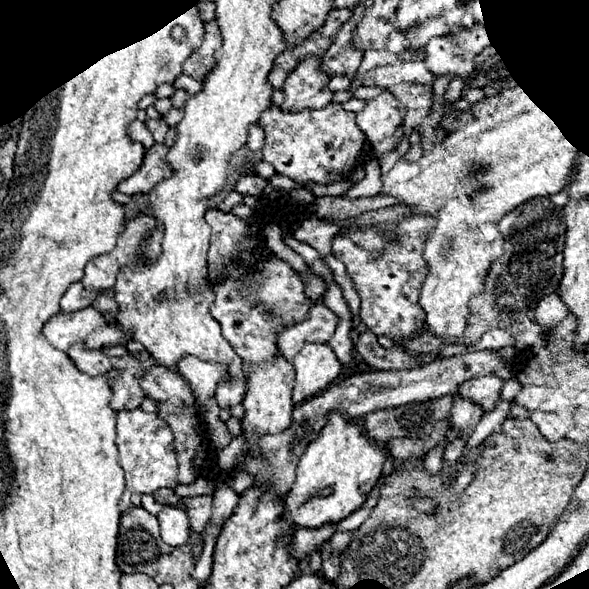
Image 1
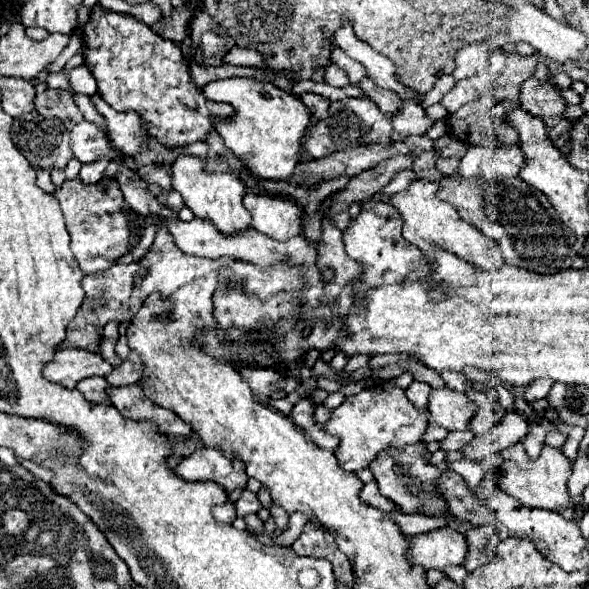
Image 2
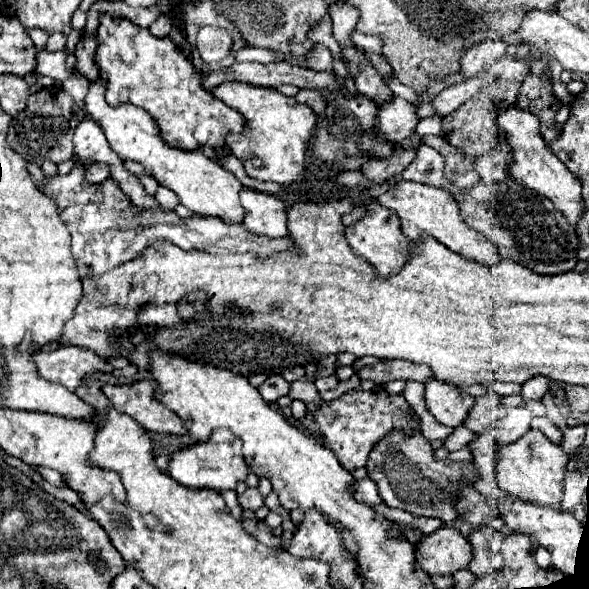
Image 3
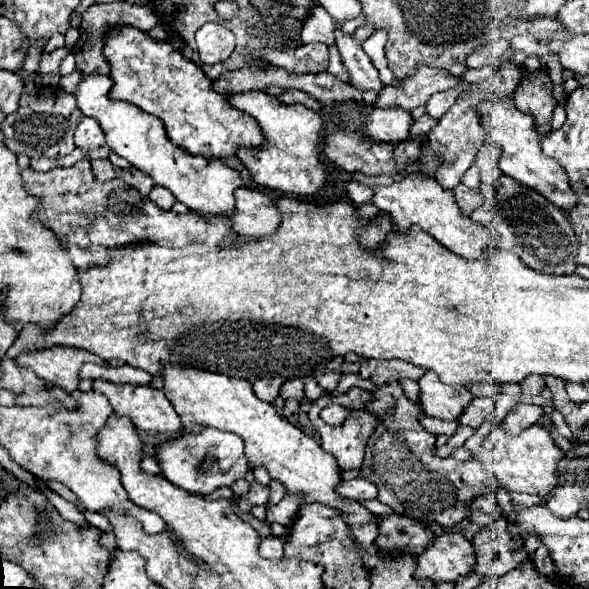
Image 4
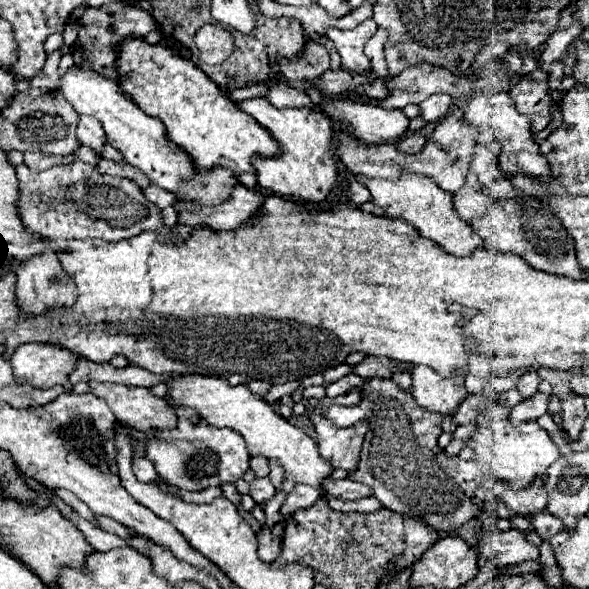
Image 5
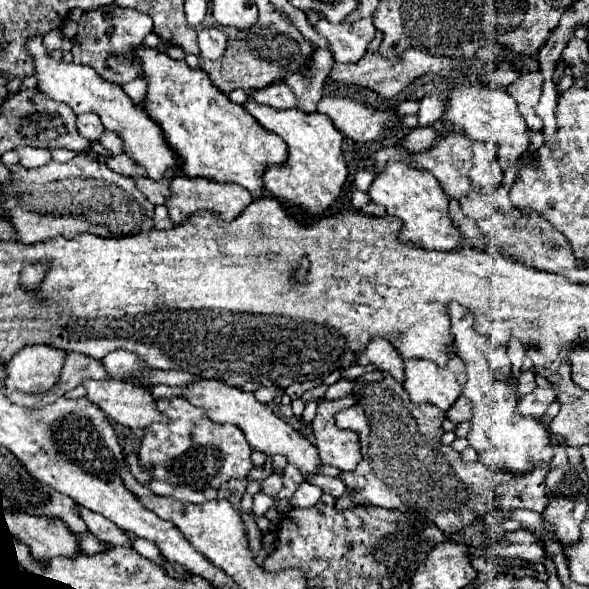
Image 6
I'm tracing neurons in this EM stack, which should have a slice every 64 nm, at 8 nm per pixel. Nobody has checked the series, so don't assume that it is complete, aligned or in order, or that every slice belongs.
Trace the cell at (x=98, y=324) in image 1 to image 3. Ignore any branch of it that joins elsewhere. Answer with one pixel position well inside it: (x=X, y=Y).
(x=67, y=366)

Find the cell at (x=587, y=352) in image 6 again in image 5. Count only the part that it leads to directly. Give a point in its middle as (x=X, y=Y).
(x=580, y=383)

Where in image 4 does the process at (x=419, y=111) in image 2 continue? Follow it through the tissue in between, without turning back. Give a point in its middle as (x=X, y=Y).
(x=383, y=126)

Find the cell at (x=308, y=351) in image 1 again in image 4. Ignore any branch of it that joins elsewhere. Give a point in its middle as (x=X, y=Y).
(x=254, y=215)

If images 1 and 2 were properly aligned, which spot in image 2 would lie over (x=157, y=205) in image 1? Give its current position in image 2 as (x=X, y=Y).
(x=213, y=436)

